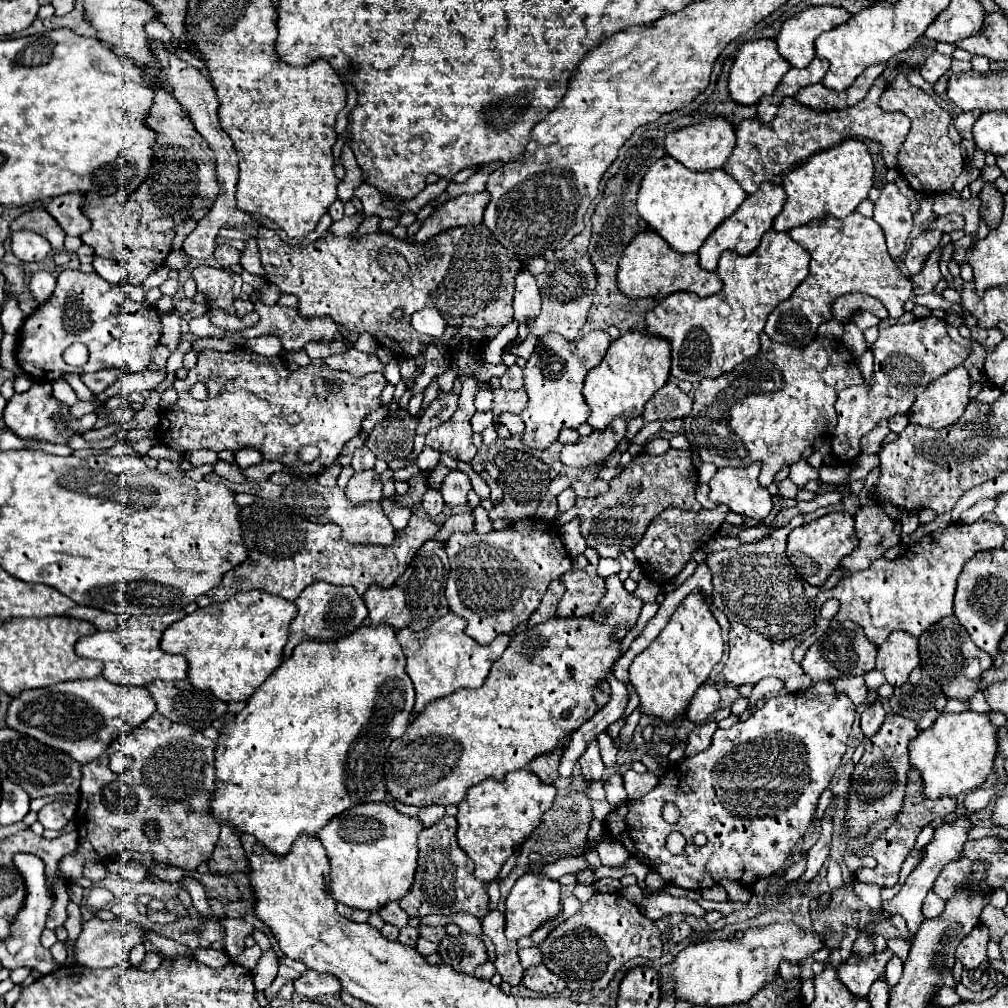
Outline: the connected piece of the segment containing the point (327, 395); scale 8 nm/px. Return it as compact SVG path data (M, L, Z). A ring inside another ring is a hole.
M234 347L234 349L228 351L228 353L206 351L206 353L200 353L200 355L198 355L196 367L190 369L184 379L176 379L176 381L174 381L174 389L178 391L178 401L176 401L166 413L160 415L158 441L162 441L164 445L176 449L178 453L186 453L186 451L194 451L194 449L212 449L212 451L218 453L218 451L224 451L224 449L236 451L236 449L240 449L240 447L254 447L254 449L262 451L264 459L268 459L268 461L280 461L280 463L284 463L284 465L296 467L296 469L300 469L300 473L304 473L304 475L308 475L308 473L320 473L324 467L332 465L332 463L336 461L336 457L342 453L344 445L346 445L352 437L356 437L356 435L362 431L362 421L366 419L366 415L372 413L372 411L376 411L376 409L380 407L380 403L382 403L380 393L382 393L384 385L386 385L386 379L384 379L382 373L368 373L368 375L364 375L364 377L360 377L360 379L352 379L352 375L350 375L348 371L334 371L334 369L330 369L330 367L325 364L321 366L309 364L296 369L296 371L290 371L290 369L282 363L282 357L276 357L276 359L272 359L272 357L262 357L262 355L258 355L258 353L254 353L254 351L246 349L246 347ZM196 383L204 383L204 385L208 387L208 397L206 397L204 401L198 401L198 399L194 399L194 397L190 395L190 389L192 389ZM304 445L316 445L316 447L320 449L320 457L314 459L314 463L302 463L302 461L300 461L298 453L300 453L300 449L302 449Z

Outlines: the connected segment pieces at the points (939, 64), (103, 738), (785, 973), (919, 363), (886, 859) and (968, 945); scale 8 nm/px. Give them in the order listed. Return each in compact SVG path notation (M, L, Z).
M932 53L926 63L920 67L920 75L928 81L928 83L936 83L952 65L952 57L942 55L942 53Z
M98 675L94 679L64 681L52 687L40 687L20 693L8 705L6 725L38 739L48 747L56 747L58 751L68 753L78 763L86 765L92 759L104 755L114 739L124 735L126 731L136 729L154 713L156 703L152 701L146 687L114 685Z
M783 961L779 965L779 973L786 980L792 980L800 976L800 968L798 964L791 964Z
M924 317L908 325L892 325L880 329L880 335L872 347L874 353L874 377L864 385L851 386L840 391L836 401L838 425L832 437L832 453L842 461L850 463L860 455L860 439L877 426L880 419L888 419L896 413L908 413L916 395L926 385L952 367L958 367L968 357L966 347L952 341L946 331L944 319Z
M910 771L908 775L908 785L906 785L906 797L904 797L904 807L902 811L898 813L896 821L880 835L880 839L876 839L876 843L872 847L866 847L862 851L856 851L858 857L862 855L872 855L878 865L874 869L868 869L868 867L862 867L856 871L856 877L858 881L862 883L874 883L878 887L894 887L898 883L898 873L900 873L900 867L908 855L908 851L912 849L918 833L934 819L938 817L944 817L948 813L952 813L956 809L956 799L954 797L940 797L940 799L928 799L922 795L922 779L918 775L918 771Z
M984 925L976 927L970 935L964 937L964 967L976 969L986 961L988 939L990 939L990 935Z

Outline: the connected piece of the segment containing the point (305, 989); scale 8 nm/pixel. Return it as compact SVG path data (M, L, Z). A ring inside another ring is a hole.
M306 971L298 979L294 979L294 989L300 995L306 997L318 997L318 995L328 995L328 993L340 993L340 983L328 973L318 973L318 971Z

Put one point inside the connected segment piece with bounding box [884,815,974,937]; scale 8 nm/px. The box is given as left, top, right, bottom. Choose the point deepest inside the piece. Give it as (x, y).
(947, 845)

